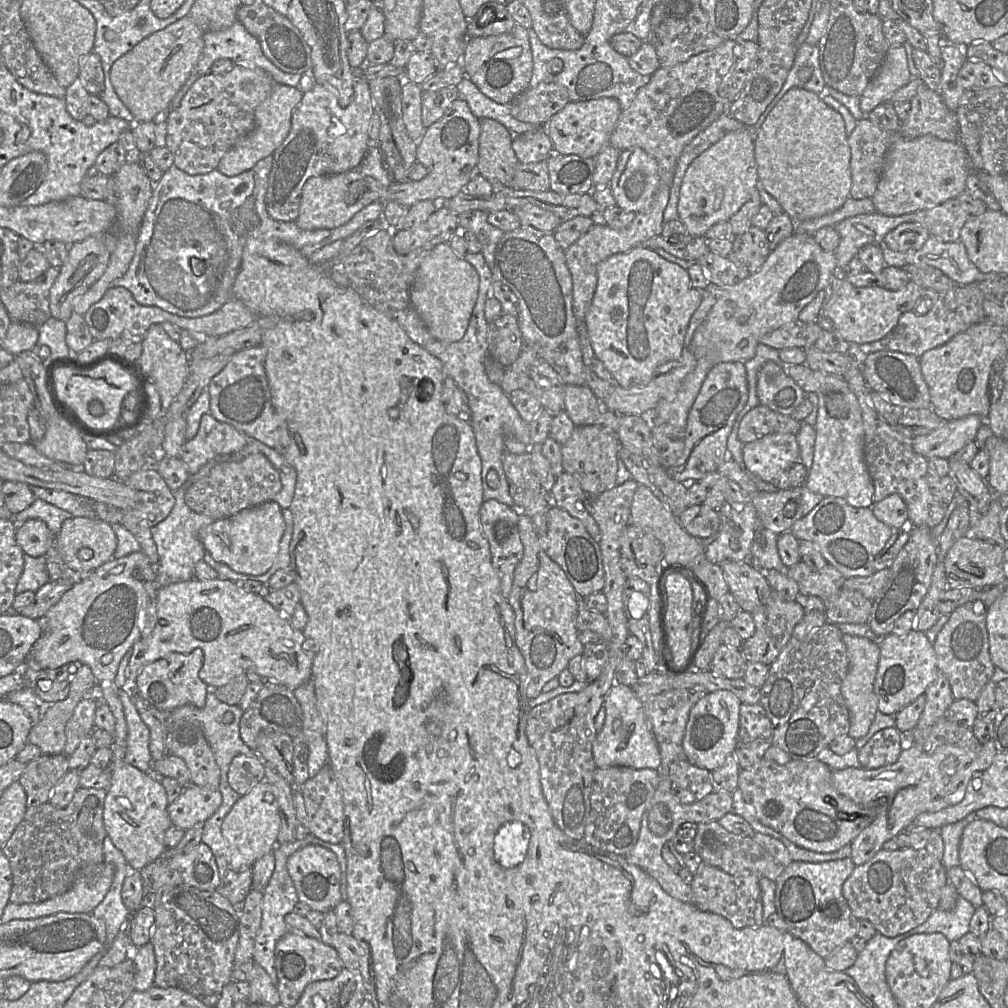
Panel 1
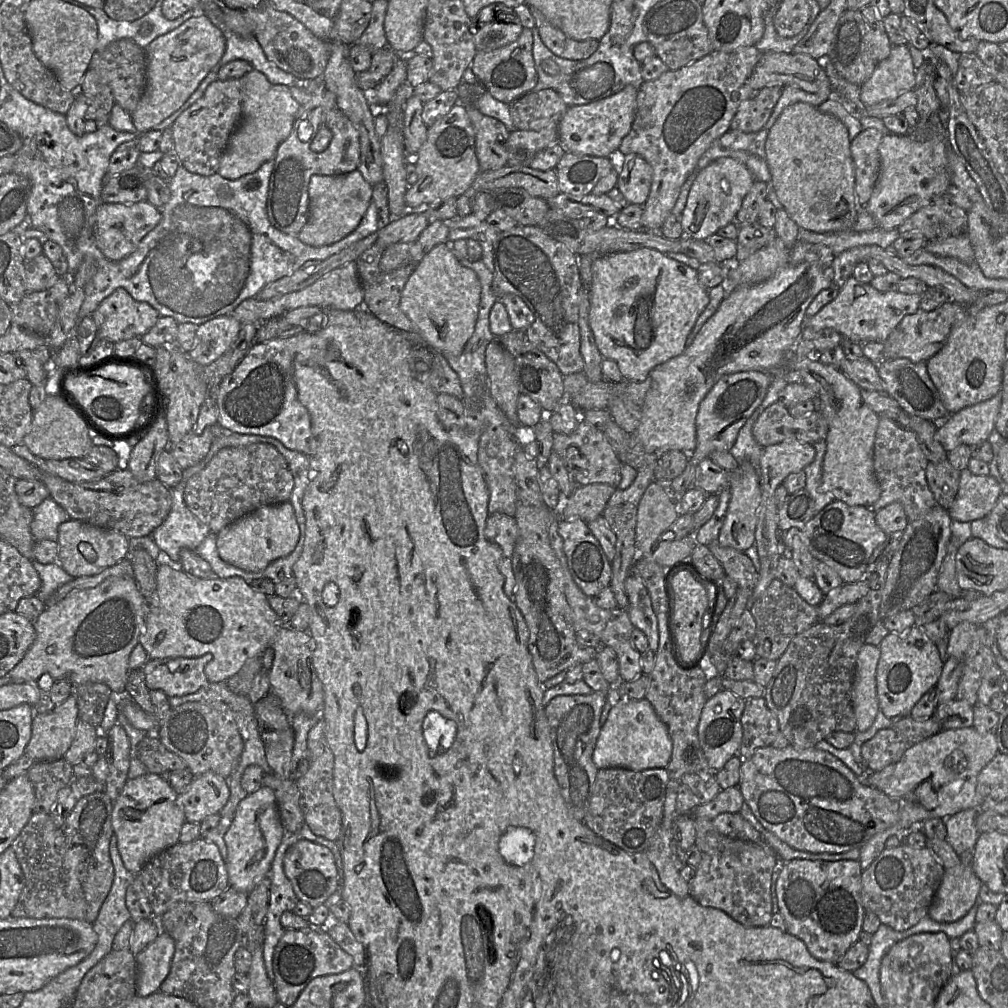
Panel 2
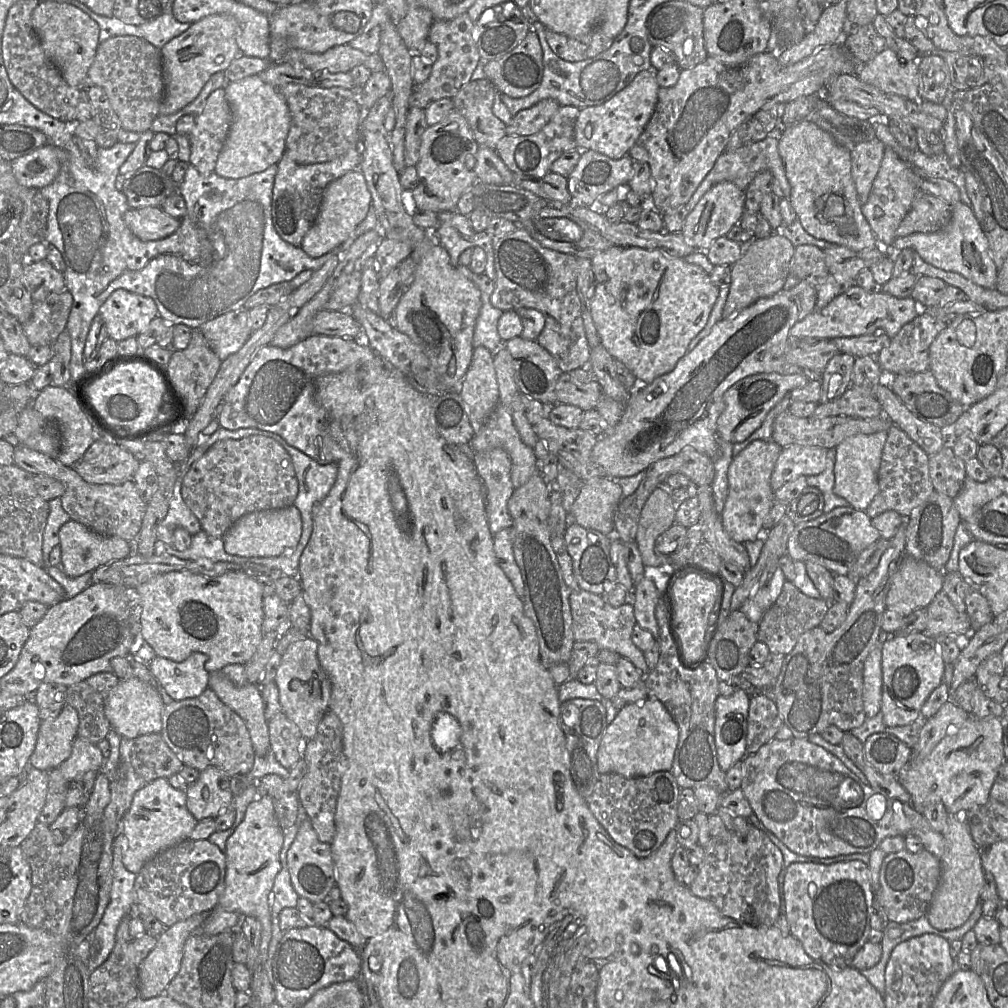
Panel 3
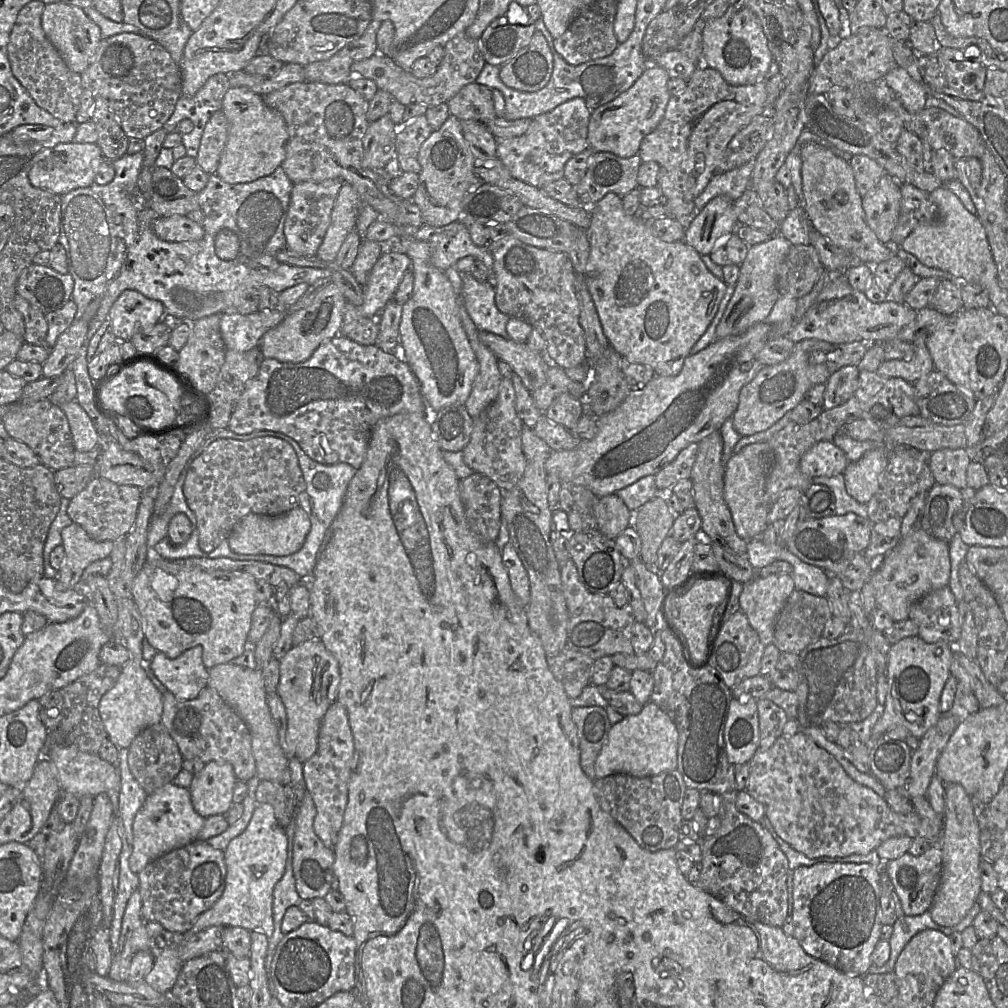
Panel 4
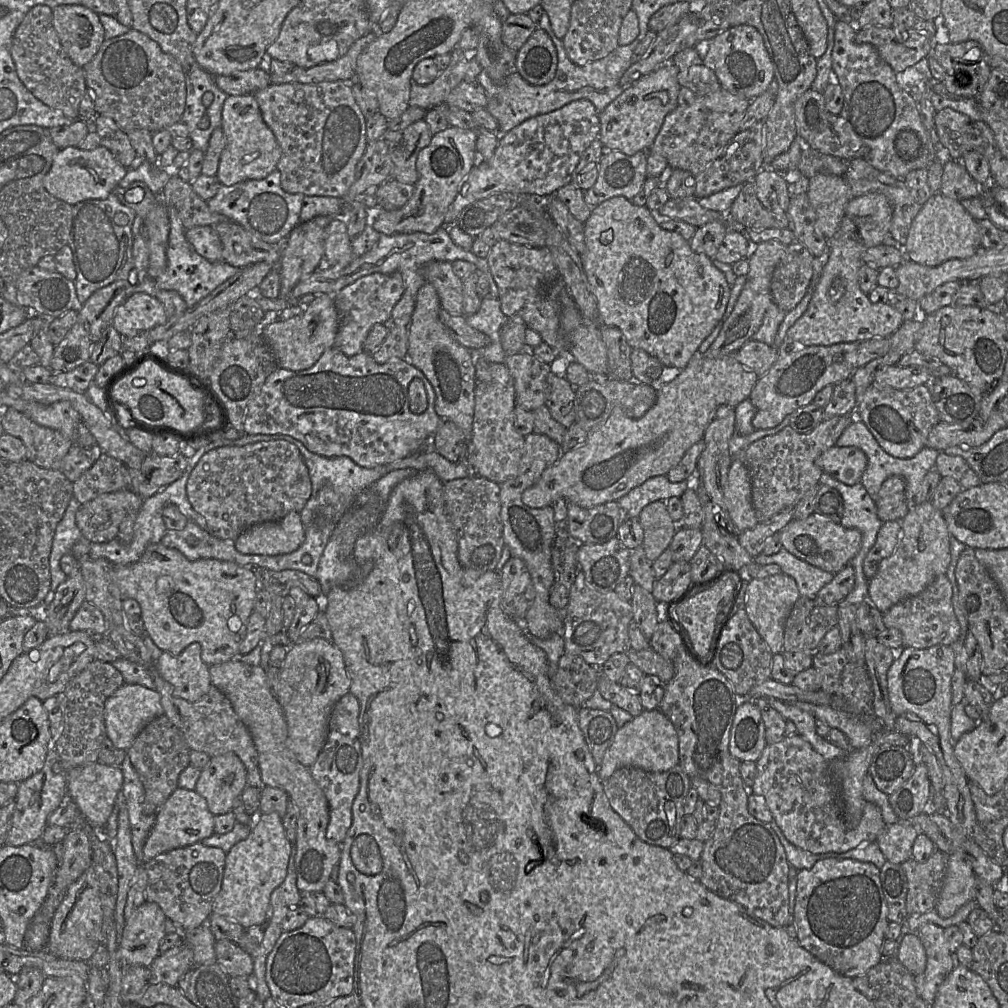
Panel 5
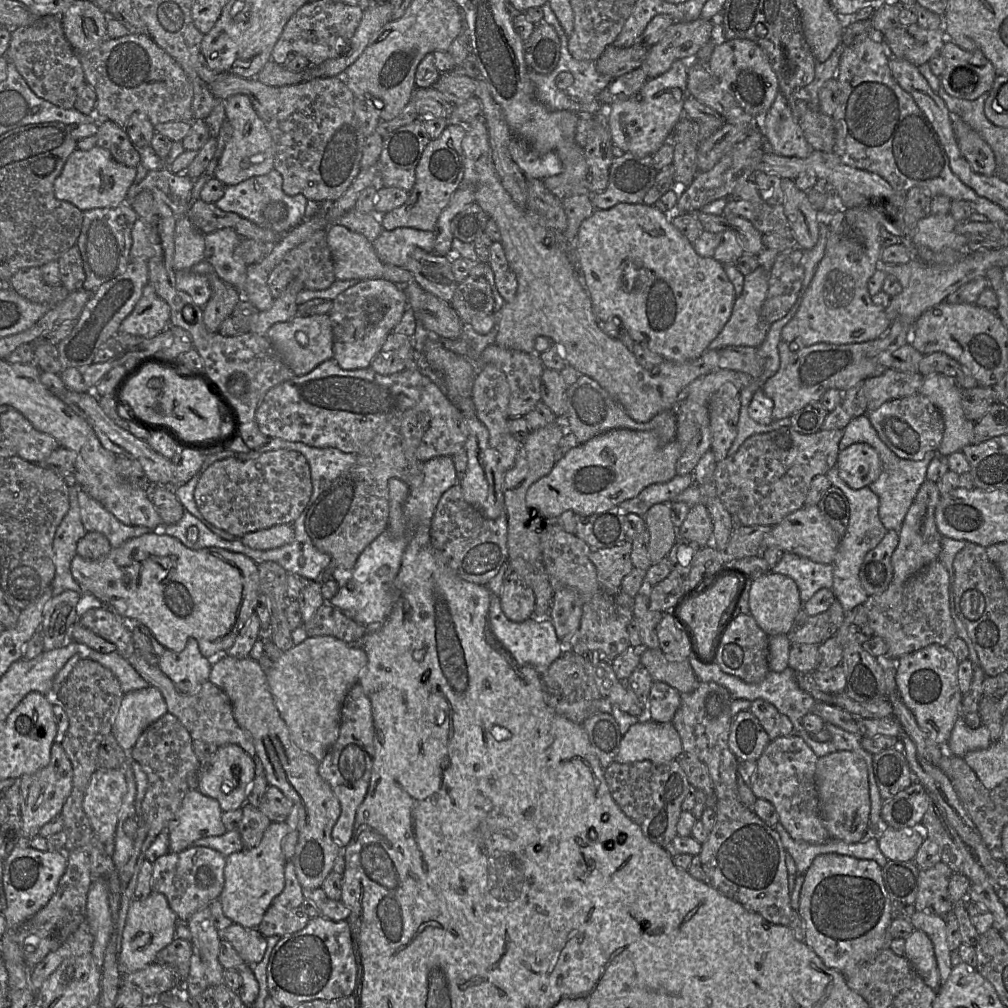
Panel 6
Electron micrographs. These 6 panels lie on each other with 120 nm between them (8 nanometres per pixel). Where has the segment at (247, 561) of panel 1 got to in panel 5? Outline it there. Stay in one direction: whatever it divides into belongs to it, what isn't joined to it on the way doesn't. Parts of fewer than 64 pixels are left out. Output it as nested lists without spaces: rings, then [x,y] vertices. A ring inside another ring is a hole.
[[[292,511],[280,520],[252,525],[235,539],[235,548],[246,555],[281,555],[298,549],[304,539],[300,513]]]

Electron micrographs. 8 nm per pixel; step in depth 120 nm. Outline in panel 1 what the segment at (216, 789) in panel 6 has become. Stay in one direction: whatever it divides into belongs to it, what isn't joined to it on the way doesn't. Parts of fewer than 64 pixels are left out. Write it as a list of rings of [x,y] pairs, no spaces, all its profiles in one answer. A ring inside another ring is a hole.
[[[188,784],[181,794],[167,806],[173,826],[184,831],[203,824],[222,803],[222,794],[194,784]]]

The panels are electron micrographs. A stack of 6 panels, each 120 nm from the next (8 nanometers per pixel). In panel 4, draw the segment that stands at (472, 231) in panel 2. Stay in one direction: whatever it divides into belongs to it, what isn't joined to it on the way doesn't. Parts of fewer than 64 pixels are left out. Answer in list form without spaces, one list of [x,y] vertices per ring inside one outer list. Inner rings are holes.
[[[454,221],[442,227],[423,225],[410,231],[410,235],[430,246],[431,264],[441,271],[455,266],[457,261],[467,256],[482,261],[488,271],[487,282],[496,289],[494,260],[489,247],[475,245],[468,228],[462,222]]]

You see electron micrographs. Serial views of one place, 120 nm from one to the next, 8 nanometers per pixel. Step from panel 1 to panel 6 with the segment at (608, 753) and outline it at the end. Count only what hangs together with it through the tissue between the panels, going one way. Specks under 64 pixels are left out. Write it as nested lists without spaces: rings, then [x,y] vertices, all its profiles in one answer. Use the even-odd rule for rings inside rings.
[[[640,718],[622,736],[614,762],[633,763],[648,760],[664,764],[678,760],[683,746],[678,731],[672,722],[658,723]]]

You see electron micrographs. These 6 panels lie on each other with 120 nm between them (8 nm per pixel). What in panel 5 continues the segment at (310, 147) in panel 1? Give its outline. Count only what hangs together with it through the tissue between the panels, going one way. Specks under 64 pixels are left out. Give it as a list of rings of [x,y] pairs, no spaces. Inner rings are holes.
[[[316,216],[300,222],[290,234],[279,260],[280,298],[290,296],[293,288],[322,263],[325,229],[334,217]]]

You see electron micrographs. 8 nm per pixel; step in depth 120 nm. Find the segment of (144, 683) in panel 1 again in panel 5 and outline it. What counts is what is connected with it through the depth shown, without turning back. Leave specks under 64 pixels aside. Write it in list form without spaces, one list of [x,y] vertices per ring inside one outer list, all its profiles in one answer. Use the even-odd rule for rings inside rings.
[[[198,642],[178,655],[163,652],[154,662],[154,671],[171,685],[174,695],[189,702],[200,700],[212,685],[209,666],[201,659]]]

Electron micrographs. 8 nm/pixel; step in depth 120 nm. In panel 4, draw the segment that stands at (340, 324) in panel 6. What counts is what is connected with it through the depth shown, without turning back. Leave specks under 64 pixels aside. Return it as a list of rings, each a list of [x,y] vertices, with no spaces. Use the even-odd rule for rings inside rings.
[[[398,251],[382,253],[369,273],[363,288],[363,304],[354,306],[346,302],[343,324],[361,318],[377,318],[395,295],[404,274],[411,270],[410,258]]]

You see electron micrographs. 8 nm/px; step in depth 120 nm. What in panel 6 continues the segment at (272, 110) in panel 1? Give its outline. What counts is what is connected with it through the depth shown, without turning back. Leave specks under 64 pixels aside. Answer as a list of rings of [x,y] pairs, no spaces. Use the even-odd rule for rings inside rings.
[[[236,94],[224,100],[224,106],[232,134],[219,159],[214,177],[225,186],[232,186],[251,177],[268,174],[274,169],[274,143],[251,100],[247,95]]]

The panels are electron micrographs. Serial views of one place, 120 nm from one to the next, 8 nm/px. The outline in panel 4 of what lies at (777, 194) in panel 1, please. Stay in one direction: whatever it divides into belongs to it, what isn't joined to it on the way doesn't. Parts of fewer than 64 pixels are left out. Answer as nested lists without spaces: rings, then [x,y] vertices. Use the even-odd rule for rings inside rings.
[[[807,143],[800,151],[802,160],[802,192],[805,214],[811,226],[834,245],[845,249],[856,263],[870,266],[895,255],[879,241],[866,222],[852,167],[849,161],[834,154],[831,148],[819,143]]]

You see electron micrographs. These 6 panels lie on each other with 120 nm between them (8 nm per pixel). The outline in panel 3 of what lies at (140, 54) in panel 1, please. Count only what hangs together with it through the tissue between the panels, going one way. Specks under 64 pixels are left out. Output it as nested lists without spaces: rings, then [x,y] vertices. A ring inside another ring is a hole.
[[[213,14],[192,24],[182,34],[174,37],[160,48],[164,95],[159,116],[175,113],[192,102],[210,77],[225,71],[231,62],[241,55],[237,45],[239,24],[228,14]]]

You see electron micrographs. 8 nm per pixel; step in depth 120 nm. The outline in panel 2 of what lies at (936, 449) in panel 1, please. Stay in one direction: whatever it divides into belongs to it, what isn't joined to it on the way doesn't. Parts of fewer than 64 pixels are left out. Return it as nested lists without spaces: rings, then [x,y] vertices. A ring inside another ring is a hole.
[[[1000,391],[991,399],[966,407],[948,419],[933,421],[937,428],[934,438],[950,452],[961,444],[968,446],[988,441],[1001,406]]]

